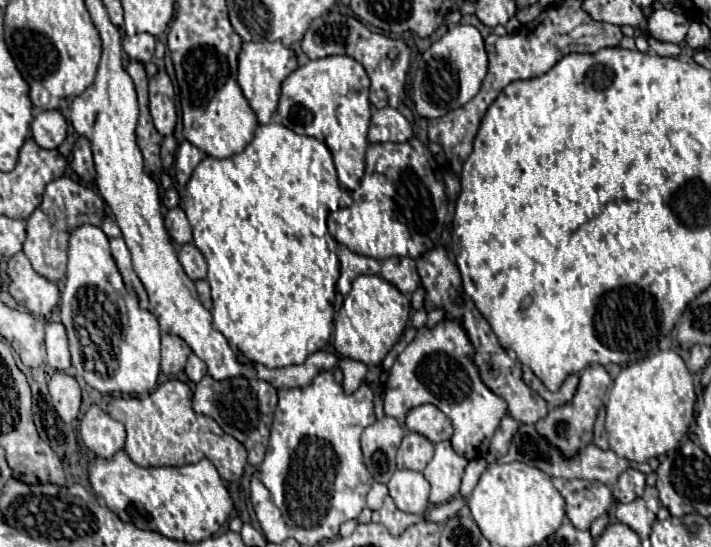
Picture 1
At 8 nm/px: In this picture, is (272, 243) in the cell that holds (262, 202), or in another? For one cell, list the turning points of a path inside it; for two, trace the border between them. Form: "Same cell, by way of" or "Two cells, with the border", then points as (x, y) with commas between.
Same cell, by way of (279, 240)

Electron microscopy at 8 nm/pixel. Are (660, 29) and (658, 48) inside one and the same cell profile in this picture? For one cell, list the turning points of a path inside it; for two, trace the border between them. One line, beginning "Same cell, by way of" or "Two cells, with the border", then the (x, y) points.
Two cells, with the border (649, 37), (655, 38), (657, 41), (660, 42), (669, 42), (680, 45)

